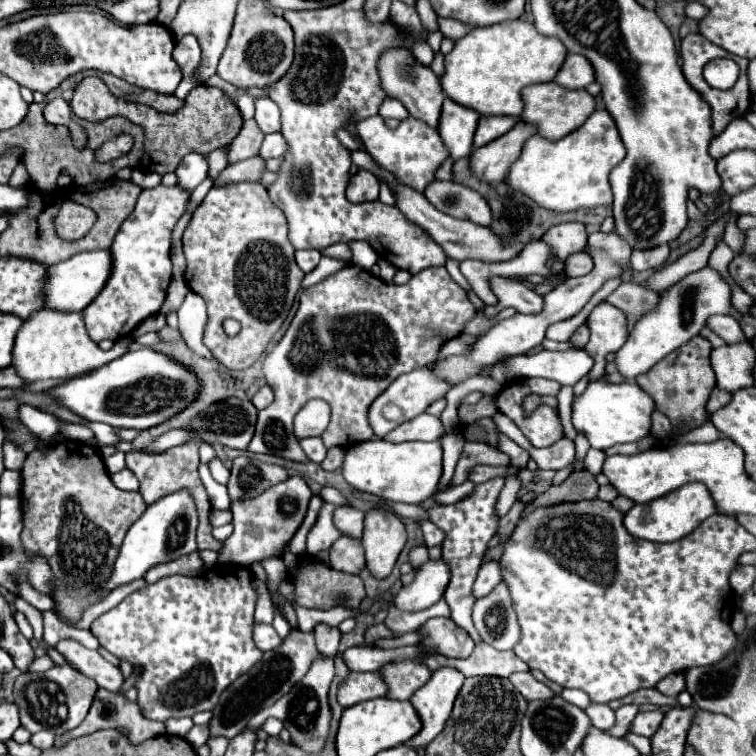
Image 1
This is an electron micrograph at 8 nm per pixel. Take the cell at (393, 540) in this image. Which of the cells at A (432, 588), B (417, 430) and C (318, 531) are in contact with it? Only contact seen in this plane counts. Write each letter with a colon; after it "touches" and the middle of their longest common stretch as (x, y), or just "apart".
A: apart
B: apart
C: apart

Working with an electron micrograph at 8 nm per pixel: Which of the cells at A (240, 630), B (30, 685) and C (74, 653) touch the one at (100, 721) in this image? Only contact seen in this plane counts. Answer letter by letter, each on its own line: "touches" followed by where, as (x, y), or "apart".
A: touches (144, 715)
B: touches (84, 717)
C: touches (107, 689)

